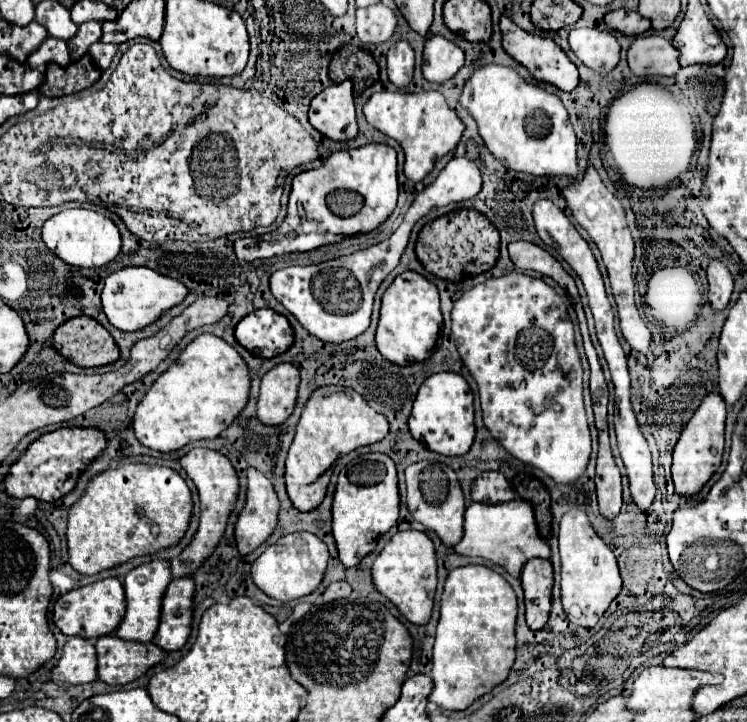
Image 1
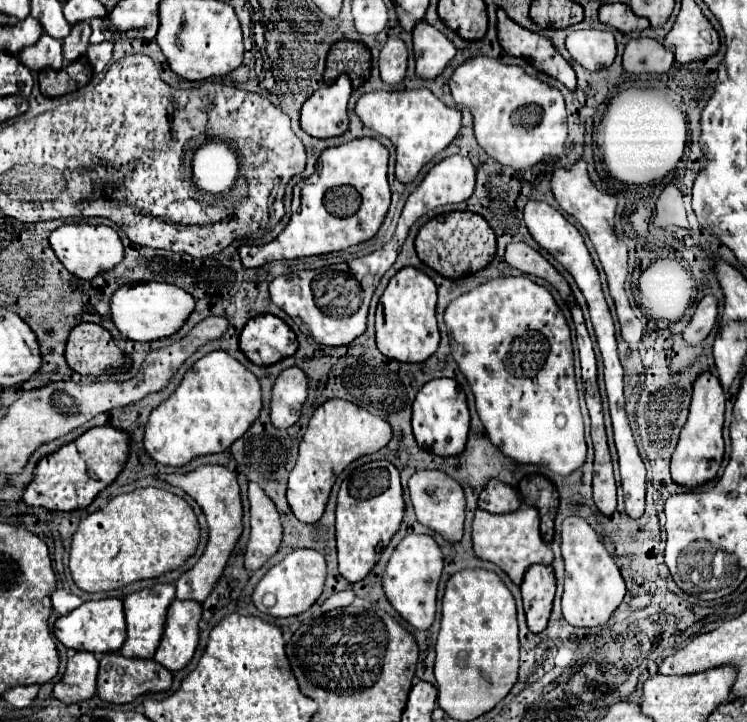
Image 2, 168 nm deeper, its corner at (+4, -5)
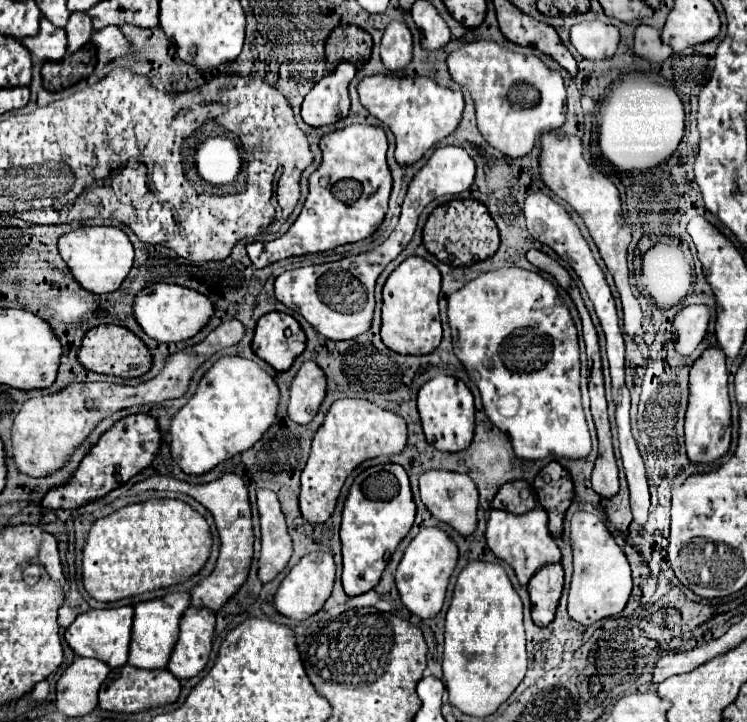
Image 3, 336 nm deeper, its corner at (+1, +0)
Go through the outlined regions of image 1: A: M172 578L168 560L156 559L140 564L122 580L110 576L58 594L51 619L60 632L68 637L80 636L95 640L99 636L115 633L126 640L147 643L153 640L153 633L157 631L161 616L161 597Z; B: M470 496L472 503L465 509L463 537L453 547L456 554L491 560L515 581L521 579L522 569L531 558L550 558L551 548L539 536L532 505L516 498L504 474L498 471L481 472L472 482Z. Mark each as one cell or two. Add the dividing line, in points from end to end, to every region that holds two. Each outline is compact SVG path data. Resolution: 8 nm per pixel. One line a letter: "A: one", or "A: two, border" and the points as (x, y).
A: two, border (122, 580), (124, 612), (115, 628), (115, 632)
B: two, border (515, 498), (497, 503), (472, 502)

